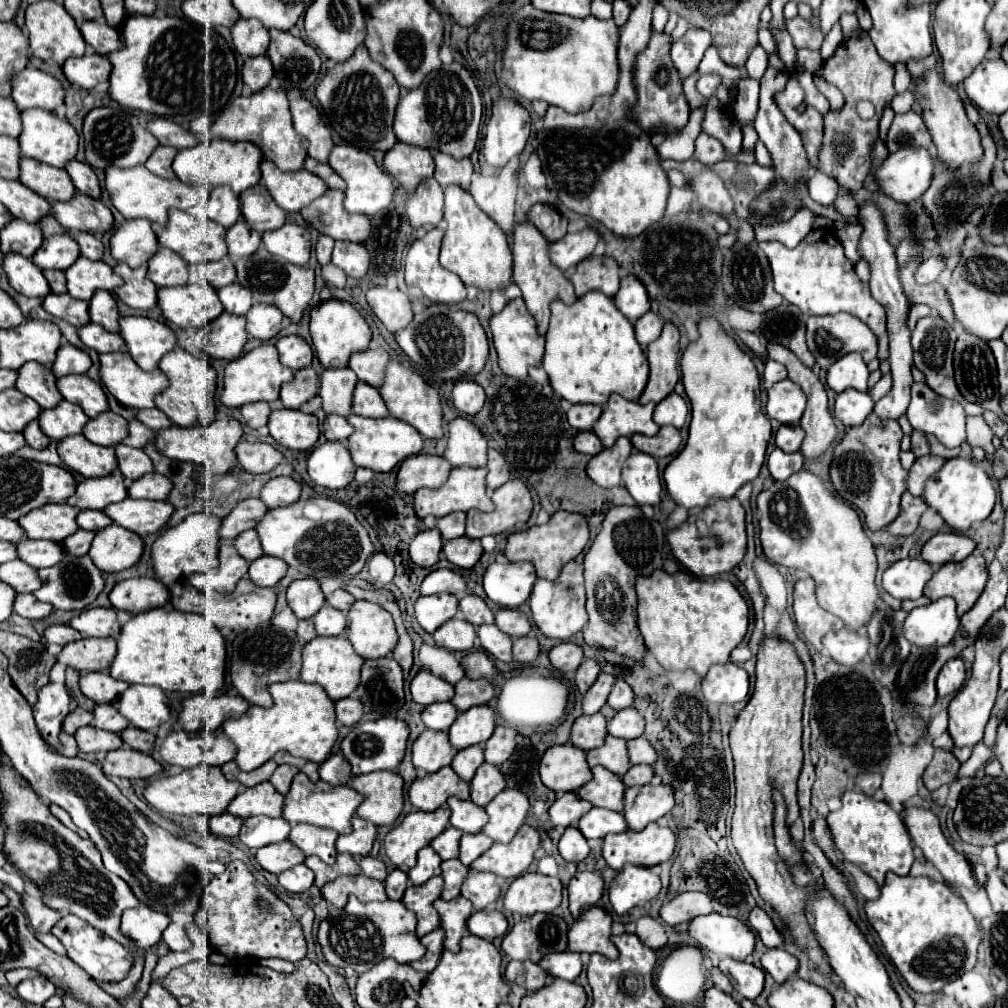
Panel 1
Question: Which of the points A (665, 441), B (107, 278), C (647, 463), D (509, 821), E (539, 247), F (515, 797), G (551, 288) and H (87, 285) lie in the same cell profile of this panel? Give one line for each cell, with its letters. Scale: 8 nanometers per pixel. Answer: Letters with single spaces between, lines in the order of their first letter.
A
B H
C
D F
E G

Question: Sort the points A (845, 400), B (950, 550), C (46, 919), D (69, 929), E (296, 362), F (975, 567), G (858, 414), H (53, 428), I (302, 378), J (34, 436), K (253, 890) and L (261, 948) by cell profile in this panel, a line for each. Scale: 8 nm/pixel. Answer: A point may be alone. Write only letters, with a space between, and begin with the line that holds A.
A G
B
C
D
E
F
H
I
J
K L

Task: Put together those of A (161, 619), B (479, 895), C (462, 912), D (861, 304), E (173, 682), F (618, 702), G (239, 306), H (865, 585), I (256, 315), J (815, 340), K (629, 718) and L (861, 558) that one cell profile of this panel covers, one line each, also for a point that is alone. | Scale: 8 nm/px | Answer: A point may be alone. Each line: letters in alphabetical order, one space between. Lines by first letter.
A E
B
C
D
F
G
H L
I
J
K

